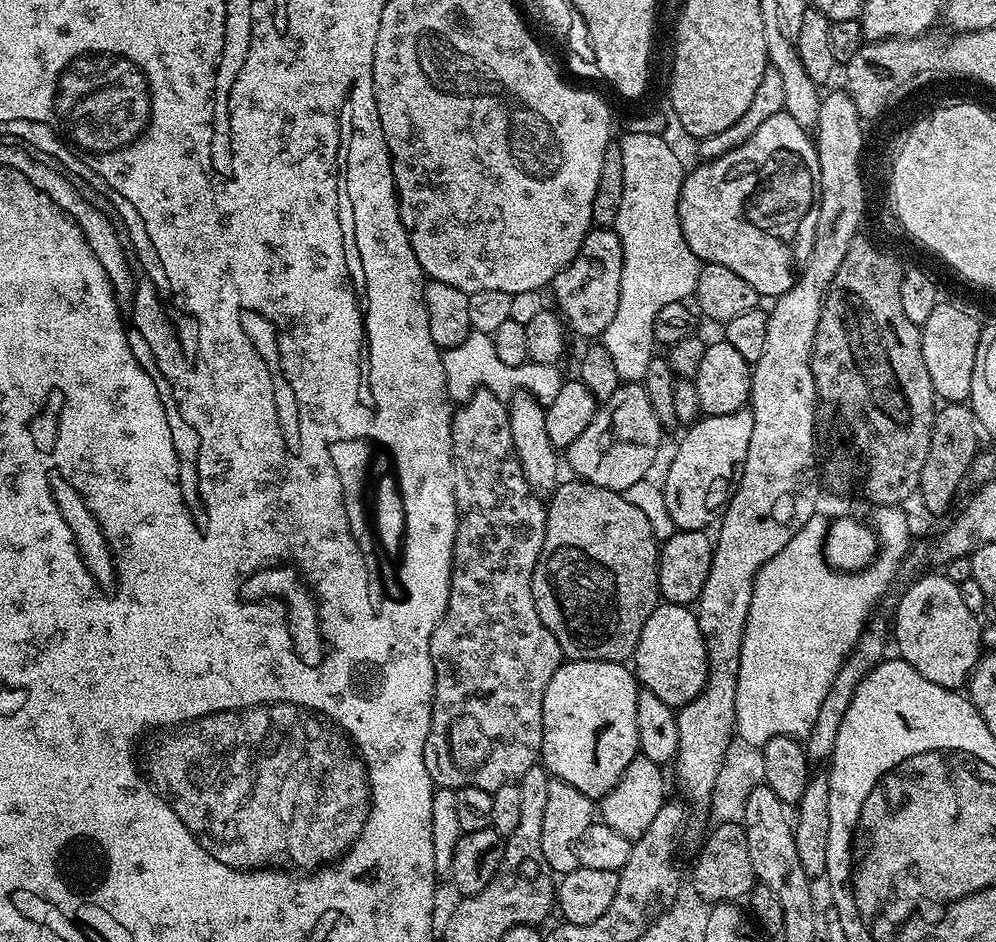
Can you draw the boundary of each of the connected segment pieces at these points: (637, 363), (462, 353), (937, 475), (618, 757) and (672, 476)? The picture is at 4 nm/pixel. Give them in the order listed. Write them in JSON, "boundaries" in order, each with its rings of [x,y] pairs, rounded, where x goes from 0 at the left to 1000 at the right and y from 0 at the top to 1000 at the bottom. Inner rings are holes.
{"boundaries":[[[[634,138],[628,140],[628,144],[620,149],[624,155],[624,220],[620,222],[616,239],[624,257],[624,304],[620,312],[620,329],[616,329],[612,346],[608,346],[604,364],[623,404],[643,406],[649,397],[649,389],[653,389],[655,383],[655,368],[659,369],[661,365],[658,342],[662,330],[673,322],[690,320],[698,311],[705,278],[693,265],[681,231],[681,210],[689,186],[689,177],[683,171],[682,163],[667,150],[666,143]]],[[[471,352],[463,365],[449,370],[445,375],[445,380],[450,424],[462,431],[465,431],[480,412],[491,412],[497,420],[503,423],[513,423],[525,414],[549,431],[552,427],[556,427],[556,421],[560,419],[560,414],[564,414],[567,406],[567,400],[562,399],[561,394],[563,392],[557,386],[535,386],[531,384],[519,391],[507,389],[496,373],[493,356],[488,354]]],[[[949,428],[941,436],[940,447],[936,449],[936,464],[934,465],[934,482],[930,482],[930,492],[926,494],[922,531],[928,534],[932,544],[948,544],[960,531],[964,522],[964,513],[976,500],[976,487],[979,486],[982,451],[976,434],[971,428]]],[[[567,700],[544,741],[544,804],[545,814],[557,827],[584,839],[595,851],[601,850],[624,826],[629,813],[643,797],[641,788],[641,749],[639,736],[641,723],[634,708],[616,701]]],[[[748,431],[737,435],[737,439],[721,439],[707,442],[698,450],[690,451],[687,464],[671,493],[671,502],[665,508],[669,541],[673,541],[673,550],[677,550],[680,562],[688,565],[711,563],[722,553],[731,539],[735,527],[739,522],[741,512],[745,507],[745,499],[749,495],[749,478],[753,478],[753,461],[757,456],[757,444],[754,432]]]]}

